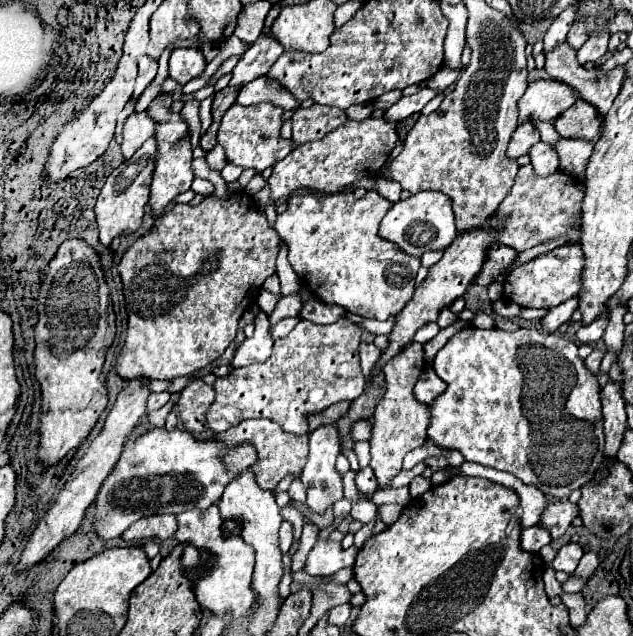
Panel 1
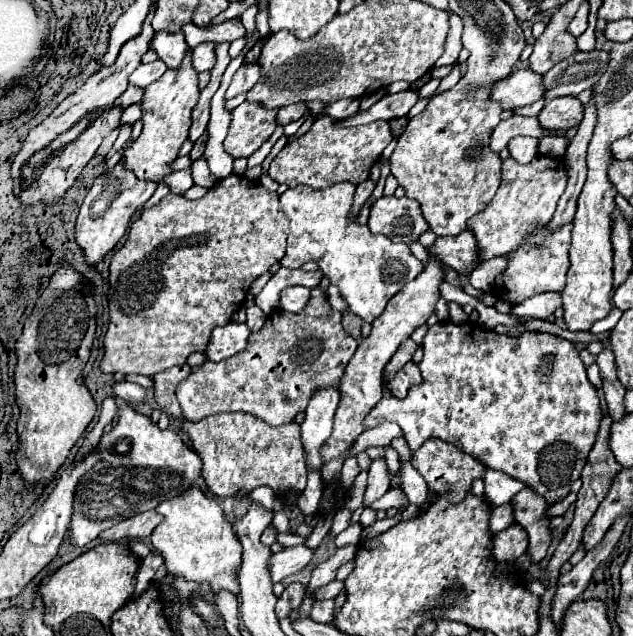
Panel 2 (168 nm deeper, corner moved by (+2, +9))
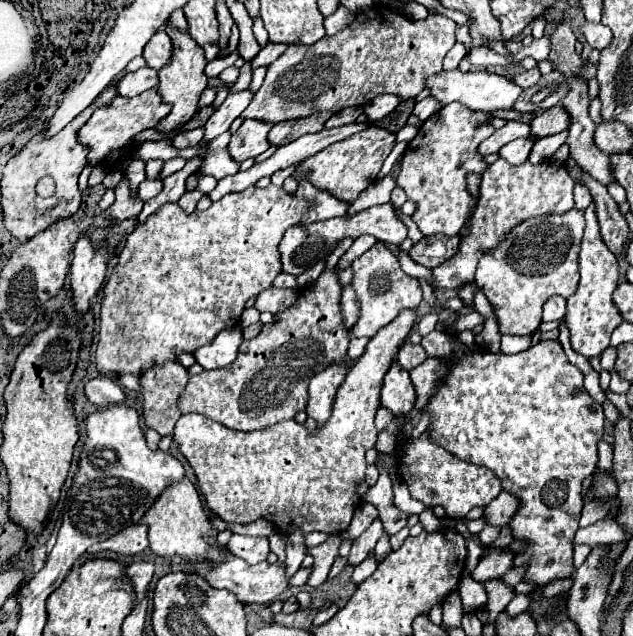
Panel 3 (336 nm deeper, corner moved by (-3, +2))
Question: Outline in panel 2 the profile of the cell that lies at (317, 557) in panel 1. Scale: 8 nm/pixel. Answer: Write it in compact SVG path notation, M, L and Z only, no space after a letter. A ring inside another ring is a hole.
M306 545L284 547L282 551L272 553L270 555L270 579L272 579L272 583L278 583L278 581L286 579L288 575L304 569L310 563L312 555L314 555L314 551L308 549Z

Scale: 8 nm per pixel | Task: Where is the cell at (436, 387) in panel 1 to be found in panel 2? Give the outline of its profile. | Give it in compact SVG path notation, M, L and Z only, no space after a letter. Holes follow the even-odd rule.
M410 361L410 363L406 363L406 367L402 367L392 379L386 381L386 389L388 389L394 397L404 399L406 393L408 393L408 389L410 389L412 385L418 385L420 381L422 381L422 377L420 377L418 365L416 365L414 361Z

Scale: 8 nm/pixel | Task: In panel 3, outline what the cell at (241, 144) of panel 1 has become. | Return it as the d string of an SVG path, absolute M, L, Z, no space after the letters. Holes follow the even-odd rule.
M243 120L239 130L233 134L229 142L229 154L231 158L241 164L247 158L257 158L261 152L265 152L269 144L269 130L271 122L261 122L261 120Z

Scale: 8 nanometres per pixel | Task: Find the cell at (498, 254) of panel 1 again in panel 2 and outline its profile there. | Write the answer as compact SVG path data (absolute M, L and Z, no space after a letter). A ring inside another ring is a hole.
M462 231L456 237L438 237L436 243L428 247L430 257L440 259L464 275L468 275L478 265L476 251L476 239L470 231Z

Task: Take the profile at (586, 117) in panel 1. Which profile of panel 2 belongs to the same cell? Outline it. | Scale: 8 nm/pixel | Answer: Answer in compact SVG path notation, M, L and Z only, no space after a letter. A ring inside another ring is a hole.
M576 97L550 99L540 111L540 125L546 129L570 129L582 121L584 107Z

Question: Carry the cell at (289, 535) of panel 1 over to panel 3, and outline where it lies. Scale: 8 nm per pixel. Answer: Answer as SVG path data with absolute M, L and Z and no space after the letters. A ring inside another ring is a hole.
M233 534L227 548L233 556L243 558L249 564L259 564L259 562L267 560L269 540L267 538L251 538L251 536Z

